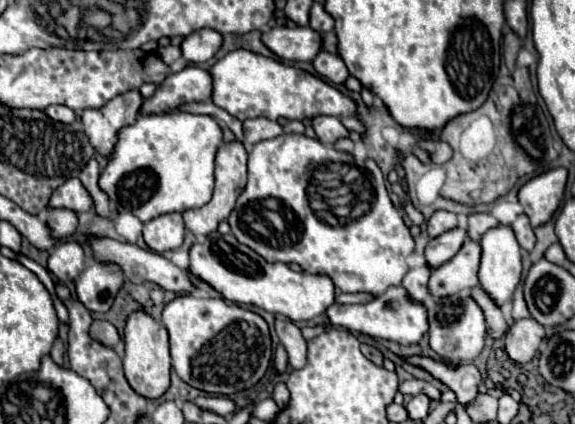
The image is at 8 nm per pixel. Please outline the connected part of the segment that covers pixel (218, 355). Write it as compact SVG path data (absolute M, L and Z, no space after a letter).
M179 295L163 309L163 325L169 331L173 369L187 385L195 389L217 395L233 395L257 385L269 367L271 335L265 319L237 305L227 305L223 299L197 299L193 295Z

